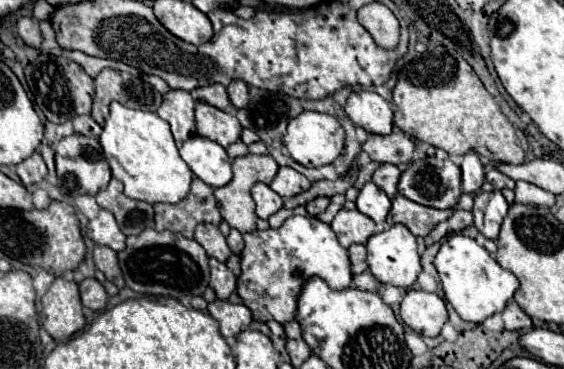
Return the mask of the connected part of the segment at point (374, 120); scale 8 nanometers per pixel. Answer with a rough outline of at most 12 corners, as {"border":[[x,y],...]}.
{"border":[[353,92],[345,104],[355,126],[389,134],[393,110],[377,92]]}

